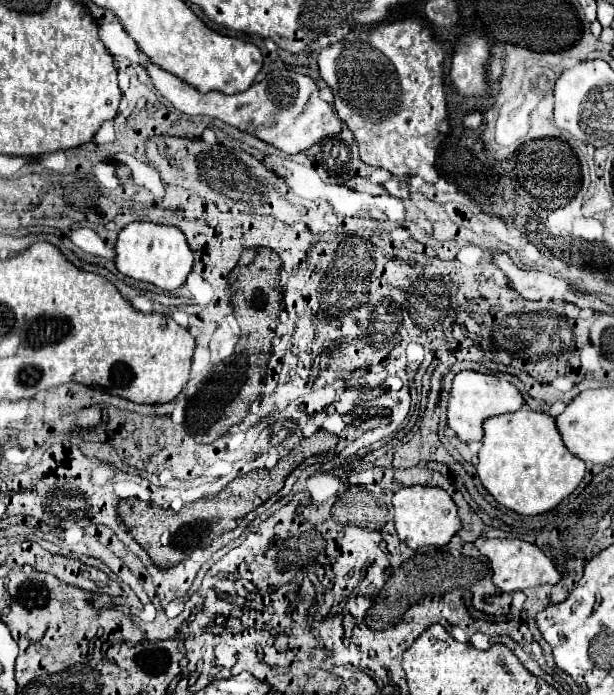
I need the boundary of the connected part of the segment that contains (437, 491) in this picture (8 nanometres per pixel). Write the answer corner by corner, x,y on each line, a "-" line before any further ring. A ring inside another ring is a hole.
423,485
401,487
393,495
393,509
395,509
397,535
411,549
419,549
419,547
427,547
427,545
443,547
463,527
463,523
457,515
455,501
441,487
423,487

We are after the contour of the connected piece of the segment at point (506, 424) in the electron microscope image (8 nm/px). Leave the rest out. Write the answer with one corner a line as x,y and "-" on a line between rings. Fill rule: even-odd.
519,409
515,413
489,417
483,423
483,429
485,429
485,437
483,437
483,447
479,451
477,477
483,481
487,491
497,499
497,503
501,503
503,507
511,511
517,511
521,515
539,515
539,513
551,511
565,497
569,497
585,477
585,461
583,459
579,461
579,457
567,451
563,437
559,435
555,419
547,413

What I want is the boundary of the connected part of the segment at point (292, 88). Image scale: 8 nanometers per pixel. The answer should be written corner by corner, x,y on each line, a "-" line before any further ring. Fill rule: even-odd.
139,51
139,55
153,87
175,109
187,115
217,117
241,131
253,133
255,137
281,149
287,155
301,153
309,149
313,143
317,143
319,139
337,135
343,129
343,121
335,115
335,109
323,99
319,99
317,83
303,73
297,73
291,69
275,69
261,83
253,83
243,93
235,93
235,95
223,95
221,91
201,93
201,91
195,91
195,87
191,87
189,83
175,79
175,75
163,71
161,67
155,67
155,63
151,63
147,55
143,55
143,51

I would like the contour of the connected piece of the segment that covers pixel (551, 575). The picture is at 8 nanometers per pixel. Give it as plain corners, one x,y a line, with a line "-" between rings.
477,539
475,547
489,557
491,561
491,569
493,569
493,583
505,591
505,593
513,593
513,591
523,591
529,587
537,587
543,583
551,583
555,585
561,579
561,573
557,571
553,559
549,559
541,547
527,543
523,539

